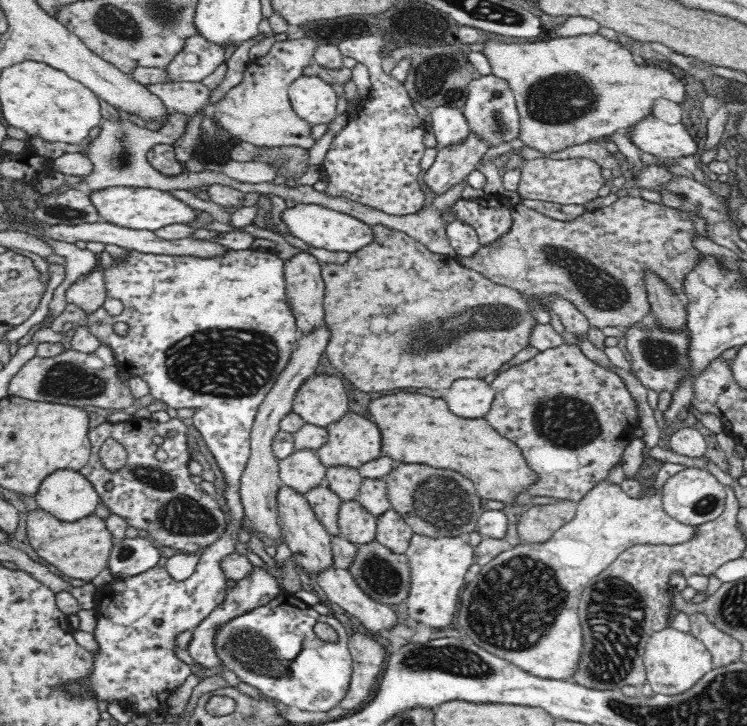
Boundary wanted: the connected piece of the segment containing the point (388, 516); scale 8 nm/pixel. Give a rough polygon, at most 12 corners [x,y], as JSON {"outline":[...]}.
{"outline":[[393,508],[377,516],[375,539],[404,553],[414,532]]}

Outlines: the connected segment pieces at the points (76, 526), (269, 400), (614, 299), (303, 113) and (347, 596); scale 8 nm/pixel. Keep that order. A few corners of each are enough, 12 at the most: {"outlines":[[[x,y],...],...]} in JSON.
{"outlines":[[[28,512],[32,548],[62,574],[90,582],[114,544],[92,512],[64,522]],[[323,322],[296,343],[260,404],[239,493],[250,528],[282,537],[285,485],[273,438],[315,374],[332,333]],[[620,195],[566,221],[514,204],[465,268],[530,314],[642,321],[645,273],[684,291],[696,213]],[[319,76],[289,86],[296,114],[326,124],[336,114],[336,92]],[[328,566],[313,575],[327,600],[371,630],[396,624],[389,605],[374,601],[350,571]]]}

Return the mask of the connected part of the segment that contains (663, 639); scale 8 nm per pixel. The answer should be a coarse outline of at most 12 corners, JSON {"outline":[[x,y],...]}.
{"outline":[[670,625],[643,663],[656,695],[682,694],[713,669],[706,645]]}

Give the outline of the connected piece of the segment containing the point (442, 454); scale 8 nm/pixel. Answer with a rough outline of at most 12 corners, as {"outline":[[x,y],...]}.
{"outline":[[405,390],[374,400],[382,454],[514,505],[539,479],[485,417]]}

